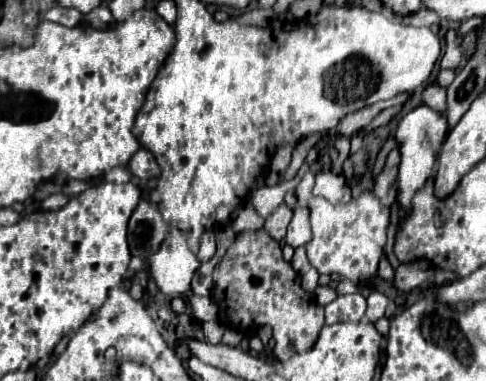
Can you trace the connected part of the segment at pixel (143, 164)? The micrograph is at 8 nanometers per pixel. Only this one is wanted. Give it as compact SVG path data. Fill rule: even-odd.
M140 149L128 163L128 169L132 175L142 180L149 180L151 178L159 177L161 170L154 159L154 155L148 149Z

